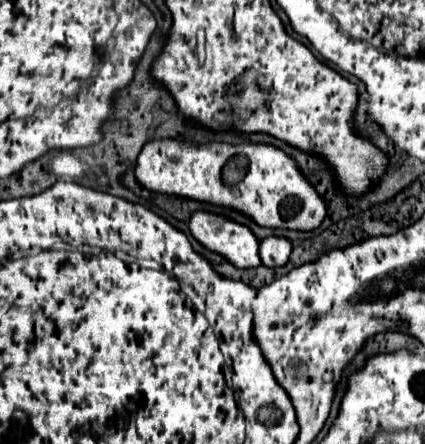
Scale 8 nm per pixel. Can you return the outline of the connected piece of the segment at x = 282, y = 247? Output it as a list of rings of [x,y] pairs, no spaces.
[[[267,236],[265,240],[261,240],[259,246],[259,254],[261,254],[261,262],[269,268],[277,268],[283,266],[291,254],[291,240],[283,238],[283,236]]]

